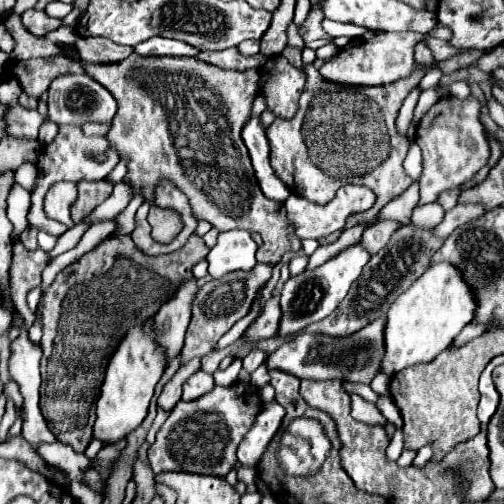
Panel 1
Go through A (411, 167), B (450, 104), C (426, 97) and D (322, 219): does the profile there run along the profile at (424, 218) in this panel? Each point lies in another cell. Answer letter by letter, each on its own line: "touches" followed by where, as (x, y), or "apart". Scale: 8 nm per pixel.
A: apart
B: touches (426, 204)
C: apart
D: apart

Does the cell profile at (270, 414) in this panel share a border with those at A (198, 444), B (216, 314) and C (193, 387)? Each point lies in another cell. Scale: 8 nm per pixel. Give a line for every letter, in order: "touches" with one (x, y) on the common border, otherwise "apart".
A: touches (245, 434)
B: apart
C: apart

